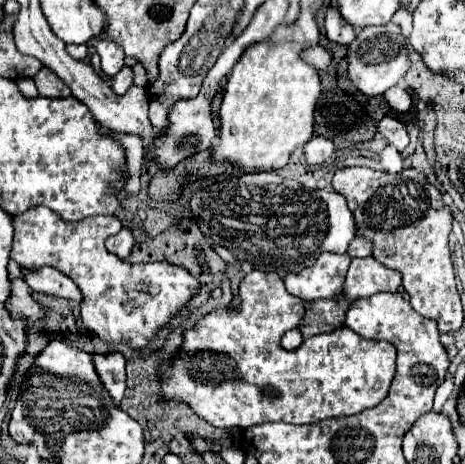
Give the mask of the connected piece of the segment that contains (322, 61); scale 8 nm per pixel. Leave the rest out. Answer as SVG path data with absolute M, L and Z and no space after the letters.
M315 46L315 48L305 50L301 54L301 58L305 62L309 62L309 64L315 64L319 70L327 70L331 66L331 62L333 62L333 54L327 48L323 48L323 46Z

